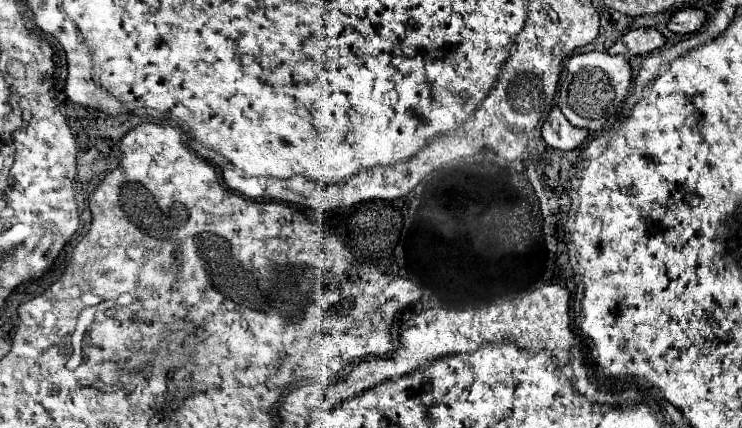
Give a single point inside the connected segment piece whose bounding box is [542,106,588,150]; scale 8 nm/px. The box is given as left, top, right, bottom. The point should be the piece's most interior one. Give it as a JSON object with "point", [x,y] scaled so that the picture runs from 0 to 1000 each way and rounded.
{"point":[751,306]}

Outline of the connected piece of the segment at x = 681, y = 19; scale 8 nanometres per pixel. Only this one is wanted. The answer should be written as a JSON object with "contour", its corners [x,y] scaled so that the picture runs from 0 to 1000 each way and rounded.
{"contour":[[[919,19],[903,42],[900,65],[908,79],[933,79],[933,75],[946,65],[951,42],[954,42],[954,33],[943,19]]]}

